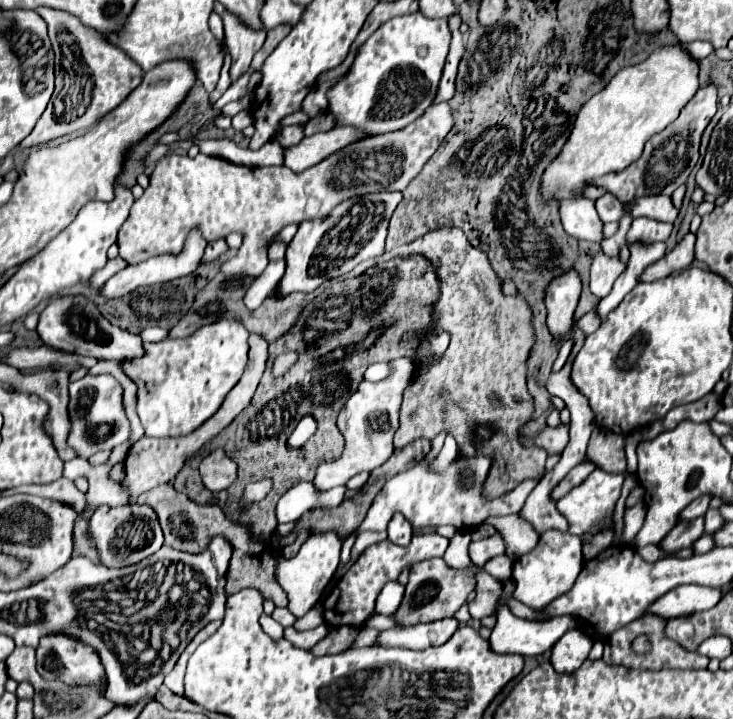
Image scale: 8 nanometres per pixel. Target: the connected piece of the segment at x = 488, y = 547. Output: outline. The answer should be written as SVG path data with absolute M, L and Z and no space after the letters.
M498 534L494 536L488 536L484 540L478 540L478 542L472 542L470 544L470 558L474 564L482 566L486 564L486 560L498 556L498 554L504 554L504 544L502 544L502 538Z

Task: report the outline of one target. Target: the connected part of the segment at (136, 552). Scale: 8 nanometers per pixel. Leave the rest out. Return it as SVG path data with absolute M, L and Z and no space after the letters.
M126 504L126 506L100 506L90 518L90 532L92 540L98 548L100 562L110 568L124 568L130 564L138 564L140 560L148 558L152 552L160 550L164 544L164 536L158 524L158 516L154 508L140 506L140 504Z

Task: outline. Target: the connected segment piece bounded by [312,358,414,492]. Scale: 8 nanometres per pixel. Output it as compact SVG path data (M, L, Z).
M398 358L392 362L392 376L384 382L364 382L362 388L358 388L346 406L342 408L342 414L338 416L338 428L342 436L346 438L344 454L334 460L332 464L320 464L316 478L312 480L314 488L318 492L326 492L334 486L346 484L352 476L358 472L372 472L374 468L382 466L394 452L394 432L398 430L398 414L402 404L402 394L410 382L410 376L414 372L414 364L410 358Z

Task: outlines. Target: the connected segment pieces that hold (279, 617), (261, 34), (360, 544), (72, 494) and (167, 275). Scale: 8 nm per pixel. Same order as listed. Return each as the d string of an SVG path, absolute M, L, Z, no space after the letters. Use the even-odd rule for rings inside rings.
M276 608L276 610L272 612L272 618L274 618L278 624L282 624L284 628L288 628L288 626L292 626L292 624L296 622L296 618L290 614L288 608Z
M220 2L214 4L214 12L220 14L220 18L224 22L224 42L232 56L230 78L236 80L250 68L254 54L262 48L262 44L266 40L266 32L250 28L238 16L230 14Z
M387 531L383 532L360 532L358 534L358 538L356 538L356 542L354 542L354 546L352 546L352 554L350 554L350 560L348 560L348 564L346 564L346 568L348 566L352 566L358 558L360 558L360 554L368 548L368 546L372 546L372 544L376 544L376 542L382 542L382 540L387 539Z
M56 480L42 486L18 486L18 488L6 490L2 496L12 496L12 494L32 494L32 496L48 498L48 500L70 506L78 514L86 510L86 496L74 486L72 480Z
M198 228L190 230L190 234L186 236L186 242L184 242L184 248L180 254L162 254L162 256L154 256L142 264L134 264L134 266L128 266L124 268L122 272L118 272L116 276L112 276L100 290L106 298L120 298L128 292L134 292L136 288L140 286L152 286L156 282L170 282L170 280L176 280L176 278L182 278L182 276L188 276L192 274L200 262L202 262L202 254L204 254L204 248L206 248L206 238L200 234Z

